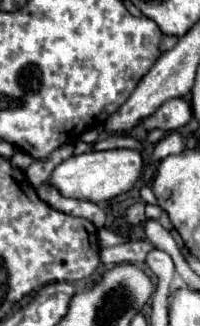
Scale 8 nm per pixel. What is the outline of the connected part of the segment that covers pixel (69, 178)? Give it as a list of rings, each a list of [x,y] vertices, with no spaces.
[[[111,149],[111,151],[87,151],[75,155],[61,165],[55,167],[51,175],[51,183],[61,191],[65,197],[87,199],[93,203],[109,201],[121,193],[127,193],[135,187],[143,171],[143,157],[135,149]]]

